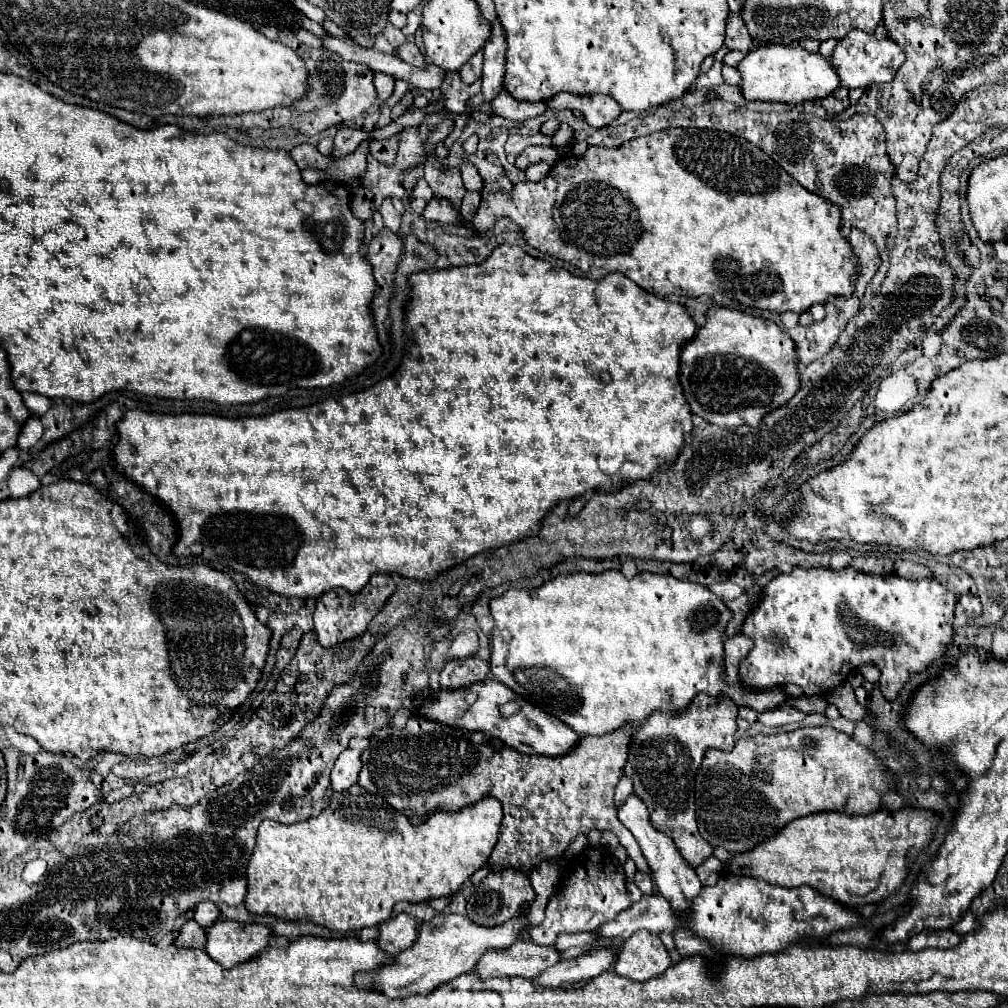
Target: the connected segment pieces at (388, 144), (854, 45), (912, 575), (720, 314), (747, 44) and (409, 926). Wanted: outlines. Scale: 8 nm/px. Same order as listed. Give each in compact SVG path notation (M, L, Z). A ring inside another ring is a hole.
M396 133L396 135L392 135L392 137L388 137L388 139L382 139L382 141L372 141L372 143L370 143L370 153L372 153L382 165L392 167L394 161L396 161L400 135L402 135L402 133Z
M850 31L842 41L838 41L834 53L832 53L832 67L836 69L836 75L840 79L842 87L856 89L856 87L868 87L874 83L888 83L894 79L898 67L904 61L904 51L890 41L888 37L876 39L872 33L864 31Z
M896 561L894 567L892 567L892 573L896 577L902 577L902 579L924 579L924 577L930 577L930 569L920 565L920 563L914 563L914 561Z
M710 307L706 325L680 347L680 383L690 411L718 427L756 427L768 411L784 405L798 391L798 381L794 343L770 319ZM684 369L696 373L686 373Z
M728 13L724 45L730 51L742 51L742 53L748 53L752 47L752 39L746 33L746 25L742 23L742 17L738 13Z
M400 913L394 919L388 919L386 923L380 925L380 937L378 945L388 953L388 955L398 955L414 945L418 939L420 921L408 913Z

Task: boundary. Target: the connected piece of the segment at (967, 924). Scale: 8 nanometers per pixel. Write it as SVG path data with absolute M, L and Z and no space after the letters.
M966 911L950 929L958 935L966 935L970 929L974 929L974 921L976 921L976 915L972 911Z

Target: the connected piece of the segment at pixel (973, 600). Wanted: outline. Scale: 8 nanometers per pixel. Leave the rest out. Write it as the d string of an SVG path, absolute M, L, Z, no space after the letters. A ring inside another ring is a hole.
M962 595L960 597L960 605L964 607L964 613L968 619L976 619L980 617L982 613L982 607L980 607L980 599L976 595Z

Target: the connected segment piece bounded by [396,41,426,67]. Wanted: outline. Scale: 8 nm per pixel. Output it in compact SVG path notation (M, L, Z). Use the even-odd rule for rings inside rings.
M402 43L402 47L398 47L396 49L396 53L398 53L398 57L402 59L402 61L406 61L406 63L410 63L410 65L414 65L414 67L424 67L426 63L424 63L424 57L420 55L420 51L418 51L418 47L414 45L414 43Z

